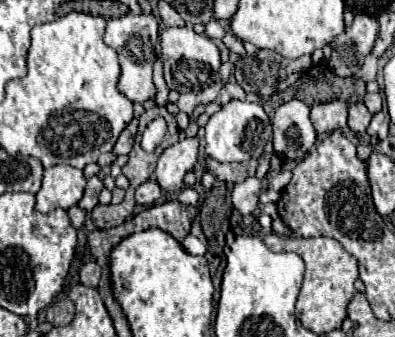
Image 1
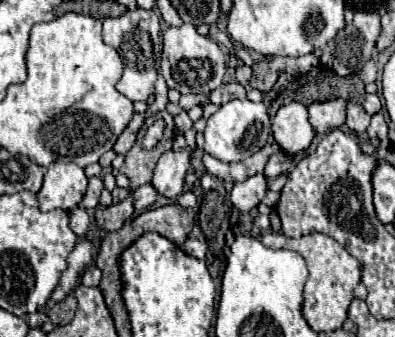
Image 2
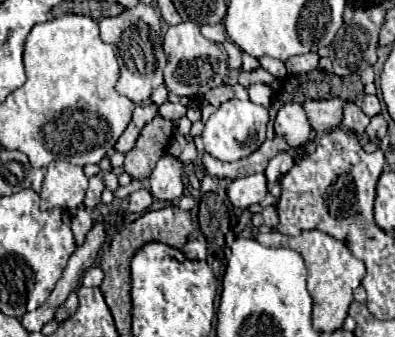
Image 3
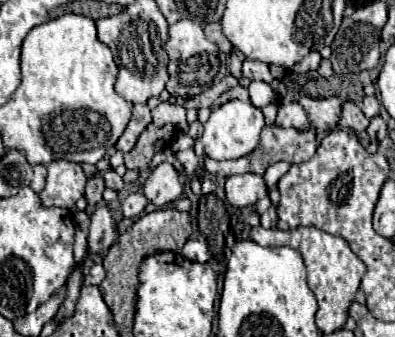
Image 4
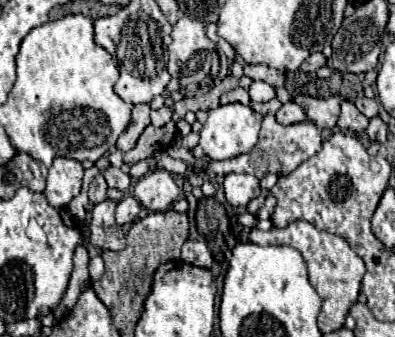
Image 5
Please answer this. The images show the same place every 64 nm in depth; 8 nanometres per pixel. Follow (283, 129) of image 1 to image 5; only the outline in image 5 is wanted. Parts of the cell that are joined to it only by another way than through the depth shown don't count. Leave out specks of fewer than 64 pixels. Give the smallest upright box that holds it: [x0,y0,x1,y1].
[276,102,306,126]

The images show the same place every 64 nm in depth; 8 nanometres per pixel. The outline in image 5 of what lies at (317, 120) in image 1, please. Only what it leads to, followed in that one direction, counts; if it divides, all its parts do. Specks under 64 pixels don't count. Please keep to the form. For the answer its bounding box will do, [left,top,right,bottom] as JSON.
[294,94,340,130]

